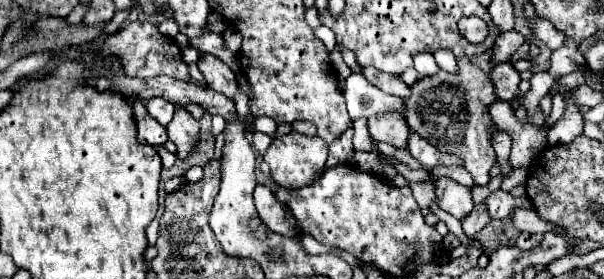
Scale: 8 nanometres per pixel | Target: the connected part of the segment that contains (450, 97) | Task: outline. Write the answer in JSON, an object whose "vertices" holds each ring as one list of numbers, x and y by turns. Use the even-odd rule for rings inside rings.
{"vertices":[[492,48,486,50,484,54,478,54,472,58,468,58,468,56,460,58,458,74,448,74,444,70,438,70,434,76,418,78,410,86,410,96,404,98,404,106,406,106,404,118,406,118,410,132,416,132,420,138,428,140,440,152,448,152,448,154,454,152,458,158,462,158,464,168,472,174,472,178,478,186,484,186,490,180,490,170,496,164,496,152,492,148,492,134,490,134,494,130,494,122,490,118,488,108,498,100,498,96,494,92,494,82,488,76,490,74,488,70,494,68,494,62,490,60,490,56,492,56]]}

